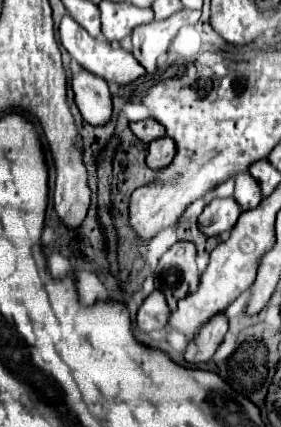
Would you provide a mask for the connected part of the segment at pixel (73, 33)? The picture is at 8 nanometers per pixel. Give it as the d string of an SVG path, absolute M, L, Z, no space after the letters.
M64 17L62 23L60 23L60 41L64 45L64 49L70 53L70 57L82 65L82 69L110 81L110 83L116 83L116 85L128 85L132 81L136 81L138 77L142 77L146 71L144 67L132 57L132 53L124 51L122 47L120 49L114 49L110 43L106 41L98 41L90 35L86 35L86 31L72 19L72 17Z

